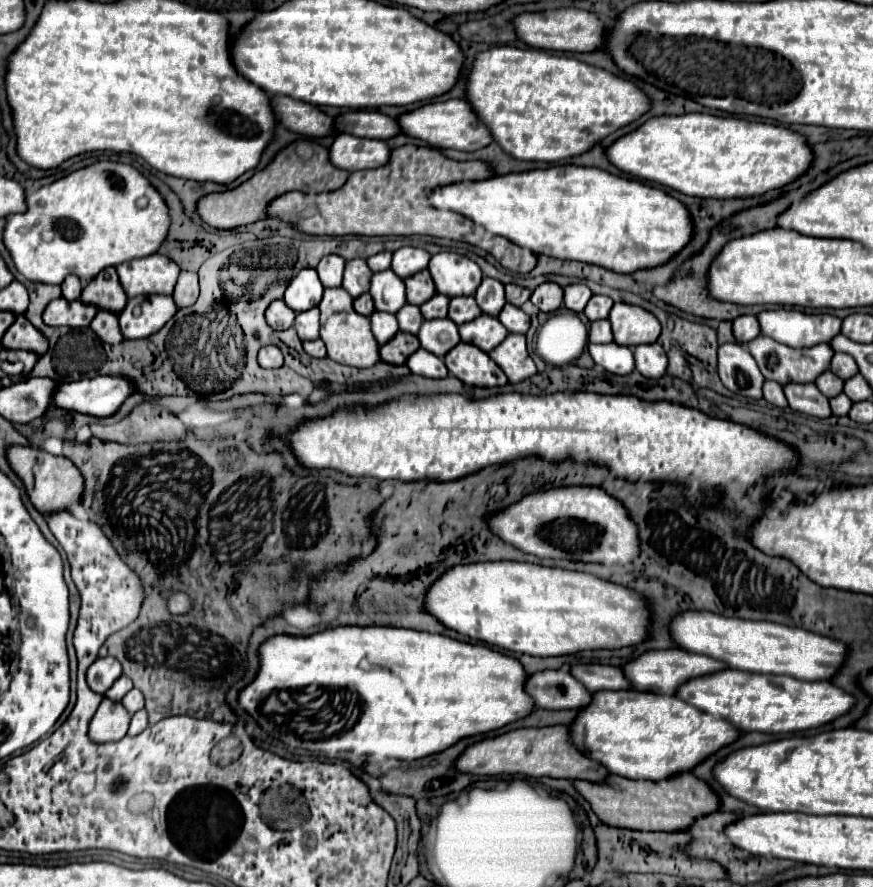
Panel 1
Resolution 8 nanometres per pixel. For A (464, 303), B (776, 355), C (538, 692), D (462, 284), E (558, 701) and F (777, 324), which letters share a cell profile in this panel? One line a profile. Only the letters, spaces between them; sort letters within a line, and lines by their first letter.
A
B
C E
D
F

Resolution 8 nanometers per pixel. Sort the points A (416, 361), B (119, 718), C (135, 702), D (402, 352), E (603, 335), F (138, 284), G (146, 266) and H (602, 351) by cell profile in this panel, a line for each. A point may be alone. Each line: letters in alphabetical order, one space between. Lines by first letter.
A
B
C
D
E
F G
H

